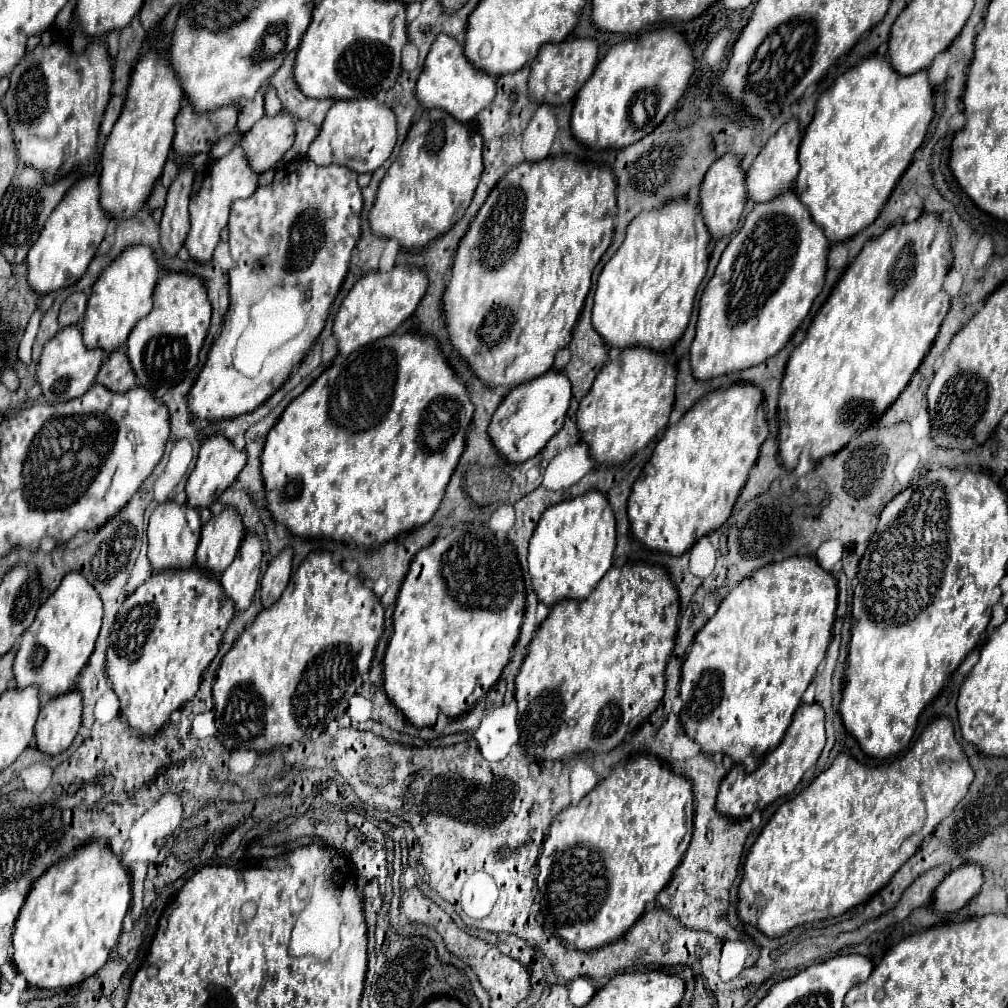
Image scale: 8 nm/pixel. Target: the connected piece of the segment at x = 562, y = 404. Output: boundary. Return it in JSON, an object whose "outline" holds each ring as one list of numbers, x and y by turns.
{"outline":[[553,368,531,382,511,388,511,392,503,398,501,406,497,408,489,424,489,436,495,448,513,464,533,458,533,454,541,452,549,438,561,430,569,408,569,400,571,382,563,372]]}

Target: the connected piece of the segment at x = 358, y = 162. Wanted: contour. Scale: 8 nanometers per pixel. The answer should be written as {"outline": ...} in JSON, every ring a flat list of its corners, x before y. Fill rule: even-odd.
{"outline":[[337,100,327,112,323,126,309,146,307,158,317,166,345,166,357,174,373,174,393,152,397,140,395,114,389,106,369,100]]}

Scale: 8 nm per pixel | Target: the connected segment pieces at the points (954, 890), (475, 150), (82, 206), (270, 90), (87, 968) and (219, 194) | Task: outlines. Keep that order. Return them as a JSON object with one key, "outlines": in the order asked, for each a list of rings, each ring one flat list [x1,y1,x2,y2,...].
{"outlines":[[[963,864,951,870,935,890,935,906,939,912,955,912,963,908,983,886,983,868,979,864]],[[425,110,411,126,397,160,379,184,371,210,371,230,383,238,395,238,403,248,421,250,433,238,461,220,471,204,483,172,483,136,457,122,443,110]],[[97,174,83,176,79,182,75,182,75,186,53,210,45,228,41,230,39,240,29,250,27,266,33,290,39,294,47,294,77,282,85,274,91,258,95,256,99,244,103,242,109,222,111,216,99,206,99,176]],[[267,86,267,88,265,88,265,114,275,116,275,112,279,112,279,110,285,110,285,108,283,108,281,100,277,98,275,88,273,88,273,86]],[[87,842,77,848,71,856,61,858,49,866,33,884,25,904,17,916,13,930,13,960,17,970,25,976,29,986,35,988,69,988,89,976,93,976,109,958,111,948,117,944,121,934,123,918,131,904,131,876,123,866,121,856,99,842]],[[235,128,235,132,239,132,241,136,235,142,233,150,229,154,225,154,223,158,215,160,209,166,207,178,203,180,201,190,191,198,191,204,189,204,191,230,187,234,185,248,189,250,191,258,195,258,199,262,209,262,211,260,213,250,215,250,215,246,219,242,219,234,227,226,231,202,239,200,239,198,249,198,259,186,259,174,249,168,249,158,245,156,245,150,243,150,243,132,239,128]]]}

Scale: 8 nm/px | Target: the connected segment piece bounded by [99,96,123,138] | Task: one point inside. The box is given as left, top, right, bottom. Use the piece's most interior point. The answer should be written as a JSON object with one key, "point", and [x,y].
{"point":[113,110]}

